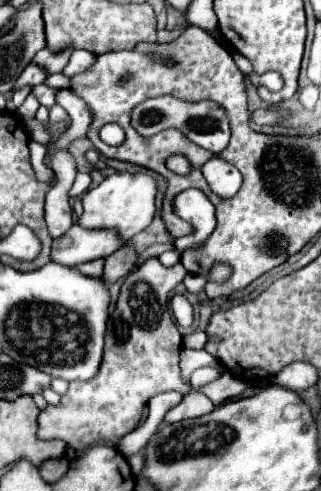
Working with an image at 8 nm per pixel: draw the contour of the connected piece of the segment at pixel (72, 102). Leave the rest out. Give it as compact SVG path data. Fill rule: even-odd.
M58 91L58 105L62 105L62 107L66 109L66 113L70 115L72 127L68 129L68 133L64 133L64 135L54 143L52 151L48 151L48 155L44 157L44 163L46 163L48 167L50 167L50 161L52 161L52 153L54 153L56 149L58 149L58 151L60 151L60 149L68 149L68 145L70 145L76 137L84 137L84 135L86 135L86 129L88 129L88 125L90 125L90 121L92 121L86 103L84 103L80 97L72 95L70 91Z

